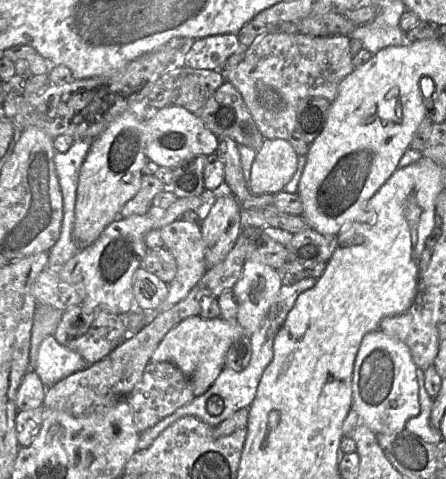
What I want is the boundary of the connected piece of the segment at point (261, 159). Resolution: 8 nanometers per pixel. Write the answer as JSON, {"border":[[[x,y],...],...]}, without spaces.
{"border":[[[264,139],[251,167],[250,191],[276,194],[284,190],[298,168],[299,156],[286,139]]]}

